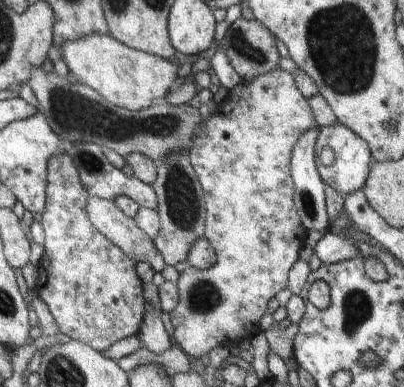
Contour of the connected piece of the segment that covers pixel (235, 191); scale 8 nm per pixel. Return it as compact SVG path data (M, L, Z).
M280 68L257 76L250 82L241 81L237 84L233 90L228 92L228 96L225 100L217 104L215 116L211 116L211 120L207 122L202 122L199 128L203 126L205 132L202 135L198 135L196 132L193 134L193 142L191 142L191 150L189 150L190 155L188 158L197 176L197 180L199 180L201 190L203 190L203 200L206 210L204 239L207 240L209 246L211 246L213 252L215 252L217 262L215 262L215 266L208 270L198 270L189 265L181 272L179 284L177 284L179 303L170 313L175 343L185 355L189 355L191 358L203 358L203 356L208 355L213 348L217 348L219 345L230 347L233 345L238 346L239 342L250 340L251 336L261 331L259 320L266 313L269 300L275 298L277 293L281 292L283 288L287 288L287 274L297 263L297 260L300 260L299 253L305 248L306 242L306 229L302 226L297 208L295 208L295 204L293 203L295 182L293 182L293 178L291 178L289 166L291 166L293 148L295 148L295 144L299 142L299 138L303 136L307 130L318 127L308 100L305 99L301 95L301 92L295 87L292 74Z

